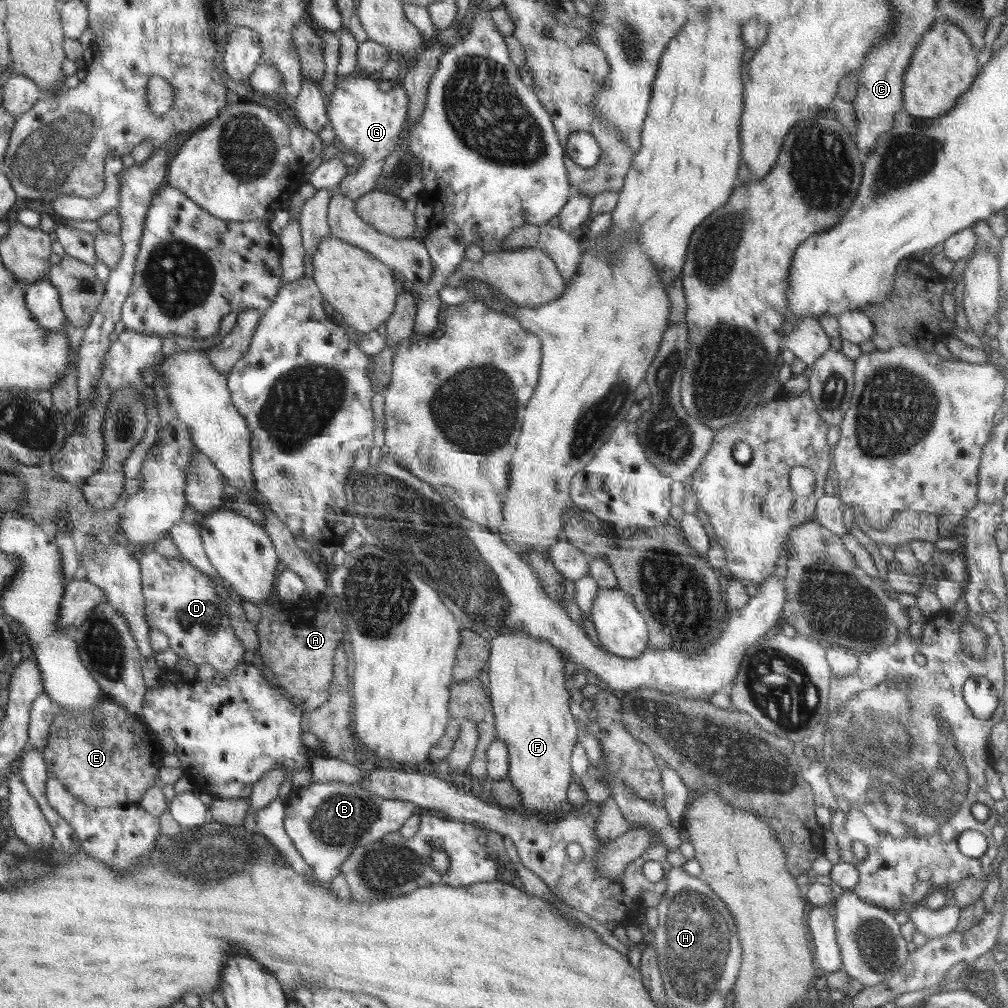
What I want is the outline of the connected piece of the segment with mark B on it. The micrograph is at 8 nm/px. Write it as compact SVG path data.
M341 780L312 782L308 787L296 788L283 804L287 836L314 871L315 878L328 885L359 846L374 844L388 833L398 832L410 816L421 812L415 803L388 802L381 796L369 794L358 782Z

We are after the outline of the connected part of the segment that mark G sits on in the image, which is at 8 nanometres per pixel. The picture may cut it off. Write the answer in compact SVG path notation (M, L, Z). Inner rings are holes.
M356 70L344 79L338 79L337 76L332 96L324 95L322 99L326 104L326 114L332 122L335 136L342 144L356 150L361 161L358 170L352 176L345 177L336 187L340 194L353 201L375 189L376 182L383 172L384 161L396 148L399 134L410 113L410 96L399 81L394 82L390 92L380 92L374 80L364 78L360 73L362 71Z

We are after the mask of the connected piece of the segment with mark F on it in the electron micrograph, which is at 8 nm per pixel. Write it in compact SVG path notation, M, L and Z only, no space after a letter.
M500 632L496 638L490 641L491 651L487 661L488 679L489 679L489 698L491 699L491 705L494 713L494 726L496 729L495 738L499 738L506 743L508 747L508 774L507 779L512 783L514 788L519 790L522 798L522 807L528 812L533 811L544 812L548 810L550 814L554 812L561 812L562 805L566 802L567 790L575 778L573 770L571 769L571 755L574 745L577 743L577 721L572 717L569 709L569 700L574 700L570 693L566 690L566 678L565 664L562 653L555 647L552 646L547 640L535 640L530 634L524 634L523 632Z

